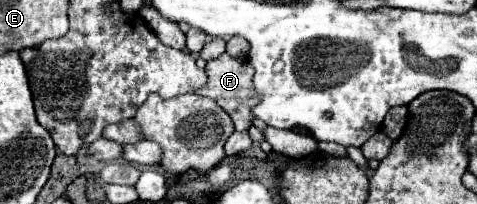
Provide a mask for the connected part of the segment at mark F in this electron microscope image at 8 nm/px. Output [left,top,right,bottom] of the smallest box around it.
[200,53,258,131]

